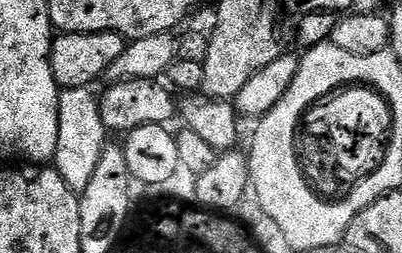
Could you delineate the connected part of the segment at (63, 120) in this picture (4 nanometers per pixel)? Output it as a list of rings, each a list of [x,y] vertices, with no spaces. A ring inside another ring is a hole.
[[[66,88],[57,98],[58,134],[55,167],[70,191],[76,194],[80,194],[91,180],[95,166],[101,161],[101,152],[107,146],[107,133],[101,125],[99,104],[91,93],[89,88]]]

